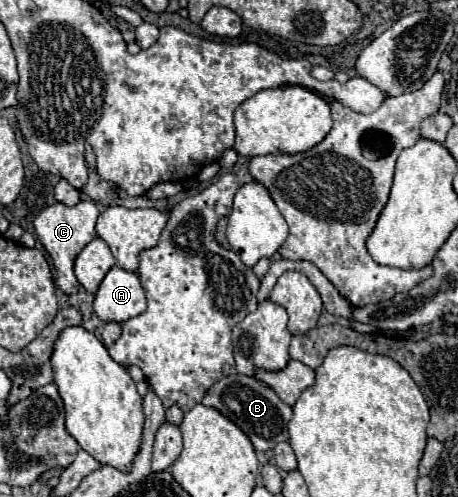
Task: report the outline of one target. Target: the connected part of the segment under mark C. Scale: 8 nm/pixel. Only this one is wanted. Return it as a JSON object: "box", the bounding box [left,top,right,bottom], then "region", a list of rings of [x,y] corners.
{"box":[34,199,100,293],"region":[[[86,199],[86,201],[80,201],[72,207],[68,207],[64,203],[54,203],[54,205],[46,207],[34,219],[36,235],[38,235],[40,243],[44,245],[44,249],[48,251],[48,255],[52,257],[52,263],[54,263],[54,269],[56,269],[56,285],[64,293],[76,293],[76,289],[78,289],[78,279],[74,275],[74,259],[92,239],[96,239],[94,225],[96,225],[98,213],[100,211],[98,211],[96,203]]]}

